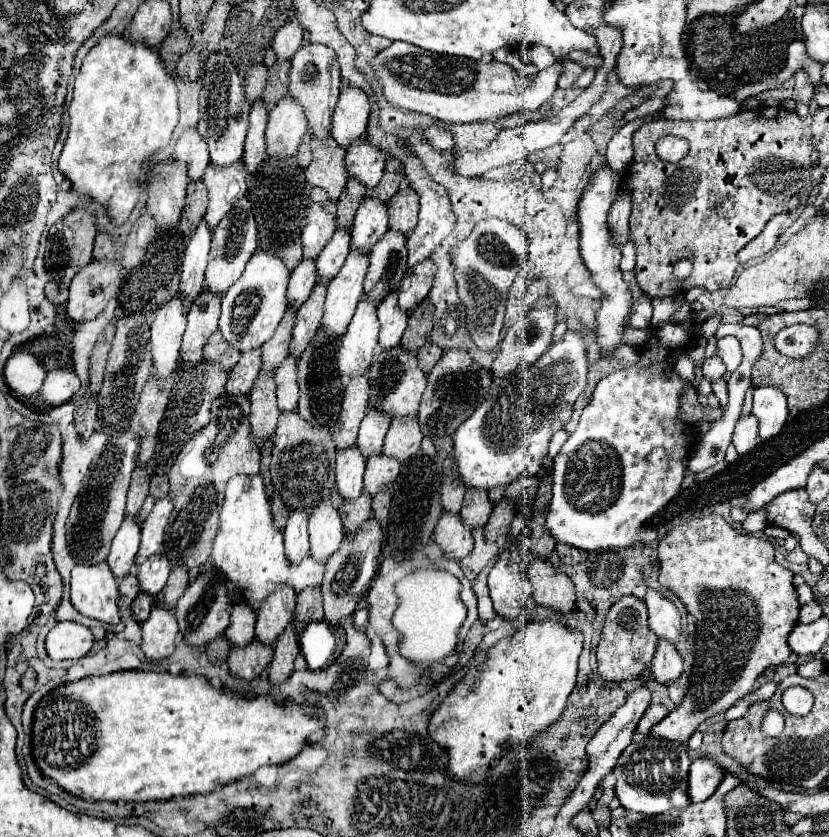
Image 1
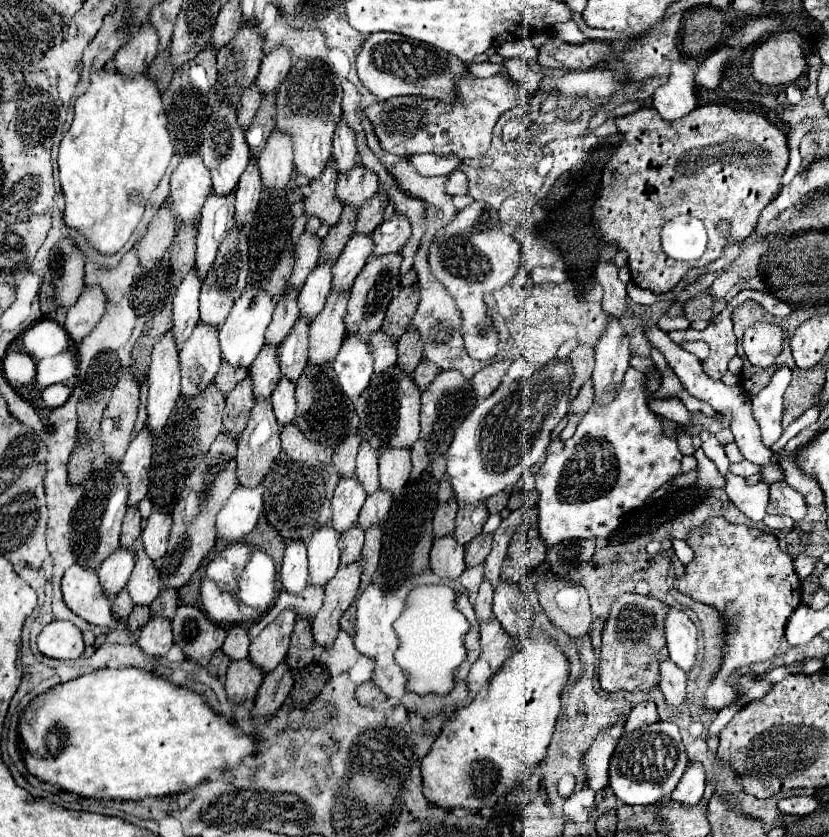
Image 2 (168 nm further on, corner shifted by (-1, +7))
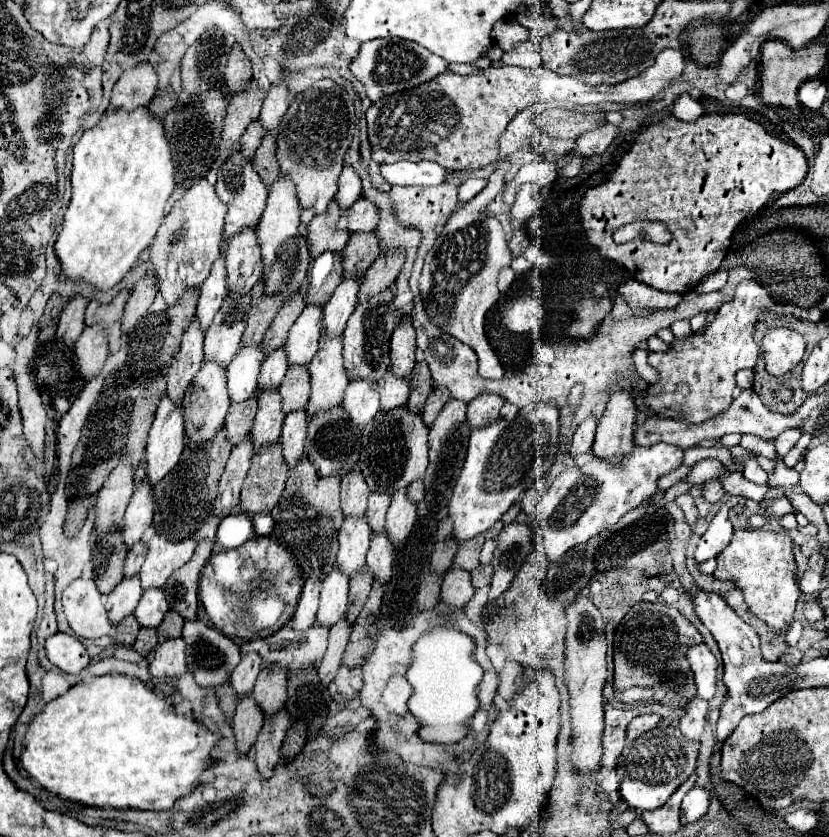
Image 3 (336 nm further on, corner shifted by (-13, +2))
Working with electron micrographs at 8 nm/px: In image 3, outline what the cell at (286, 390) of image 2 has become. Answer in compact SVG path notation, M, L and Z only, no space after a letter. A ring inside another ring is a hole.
M304 411L288 413L286 419L284 419L280 443L282 443L284 461L286 461L286 465L288 465L290 471L292 471L292 469L298 465L298 461L306 455L306 453L304 453L306 427L308 427L308 419L306 419Z

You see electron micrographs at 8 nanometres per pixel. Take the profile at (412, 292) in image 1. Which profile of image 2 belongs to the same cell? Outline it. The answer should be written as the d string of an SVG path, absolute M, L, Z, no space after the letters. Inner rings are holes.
M414 282L410 288L402 288L400 294L390 302L384 324L382 324L382 328L388 336L392 336L394 340L398 340L402 336L402 332L408 328L408 324L416 312L418 298L420 298L420 292L418 292L418 284Z

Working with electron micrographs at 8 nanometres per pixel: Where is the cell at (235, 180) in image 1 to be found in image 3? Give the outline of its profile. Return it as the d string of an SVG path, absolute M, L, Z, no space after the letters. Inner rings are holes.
M220 257L214 267L210 277L204 281L202 289L200 289L200 297L198 297L198 305L196 305L196 319L200 323L200 329L206 331L214 319L214 315L218 313L224 295L226 295L226 281L224 281L224 257Z

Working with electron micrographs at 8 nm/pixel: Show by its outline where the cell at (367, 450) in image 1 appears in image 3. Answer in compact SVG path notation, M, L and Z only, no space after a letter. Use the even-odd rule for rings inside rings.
M372 493L370 501L368 501L368 523L372 529L372 535L378 535L384 529L384 517L390 505L390 497L388 495L380 495L380 493Z

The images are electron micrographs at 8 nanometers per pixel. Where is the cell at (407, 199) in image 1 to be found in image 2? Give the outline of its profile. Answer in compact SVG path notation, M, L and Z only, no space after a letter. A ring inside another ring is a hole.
M394 212L388 220L384 220L378 228L372 232L374 236L374 256L386 254L386 252L398 252L410 236L410 224L408 218Z

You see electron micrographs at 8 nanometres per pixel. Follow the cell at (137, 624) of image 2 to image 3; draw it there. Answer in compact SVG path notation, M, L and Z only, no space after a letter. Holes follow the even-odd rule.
M140 629L140 635L138 635L136 643L132 645L132 649L134 649L136 653L140 653L142 657L146 657L156 645L158 645L156 629Z

